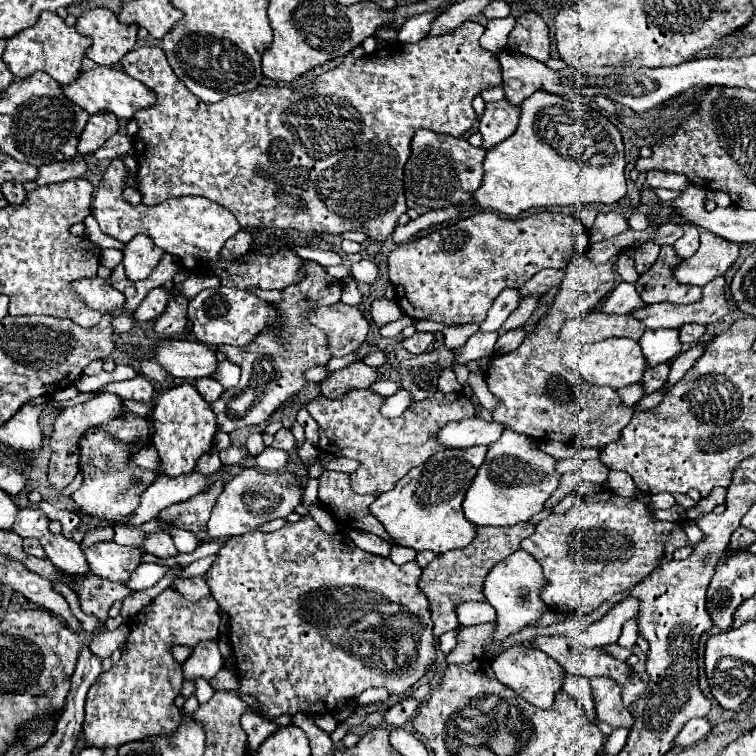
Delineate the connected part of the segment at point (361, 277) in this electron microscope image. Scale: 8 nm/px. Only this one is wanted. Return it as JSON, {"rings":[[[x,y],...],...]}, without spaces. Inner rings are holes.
{"rings":[[[368,258],[350,264],[350,274],[356,282],[364,282],[364,284],[380,282],[380,268],[376,262],[372,262]]]}

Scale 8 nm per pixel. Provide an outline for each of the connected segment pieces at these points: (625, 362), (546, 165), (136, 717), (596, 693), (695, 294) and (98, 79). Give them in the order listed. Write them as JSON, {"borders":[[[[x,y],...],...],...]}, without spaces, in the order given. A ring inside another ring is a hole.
{"borders":[[[[606,338],[594,344],[570,342],[570,354],[564,356],[564,362],[570,370],[576,370],[588,384],[610,386],[616,390],[642,380],[642,372],[646,370],[646,360],[642,356],[640,344],[630,338]]],[[[534,92],[522,102],[522,120],[518,130],[490,148],[484,158],[484,180],[472,194],[474,204],[506,216],[518,216],[530,208],[544,206],[580,206],[580,204],[614,204],[626,194],[624,178],[624,144],[618,128],[598,110],[568,110],[566,100],[550,92]],[[590,160],[612,160],[612,164],[594,166]]],[[[168,588],[130,620],[132,632],[120,662],[108,672],[102,672],[88,690],[82,724],[86,746],[120,746],[146,736],[174,732],[180,722],[174,698],[180,694],[184,676],[170,648],[174,644],[194,646],[202,640],[218,640],[218,610],[214,598],[206,600],[206,604],[186,604],[178,592],[170,592]]],[[[594,676],[590,678],[590,684],[592,684],[592,696],[594,696],[598,720],[610,724],[612,728],[620,728],[620,726],[630,728],[634,724],[634,716],[622,704],[622,696],[620,696],[622,686],[608,676]]],[[[664,244],[660,248],[658,260],[638,276],[636,280],[636,292],[640,294],[644,304],[656,304],[656,302],[670,302],[670,304],[690,304],[694,300],[700,300],[700,288],[692,284],[678,284],[672,278],[672,266],[680,258],[676,256],[674,248]]],[[[96,66],[88,72],[80,72],[78,78],[72,84],[62,86],[62,90],[64,90],[68,100],[72,100],[80,108],[84,108],[88,114],[108,110],[108,112],[114,112],[118,118],[124,118],[124,120],[130,120],[136,110],[146,108],[146,106],[154,104],[154,100],[156,100],[154,92],[148,86],[144,86],[140,80],[136,80],[136,78],[128,76],[126,72],[116,70],[112,66]]]]}

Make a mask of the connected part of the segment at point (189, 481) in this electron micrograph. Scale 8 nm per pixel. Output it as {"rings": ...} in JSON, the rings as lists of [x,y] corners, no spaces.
{"rings":[[[198,472],[182,474],[178,478],[160,476],[142,492],[140,508],[130,516],[128,524],[140,526],[150,520],[156,520],[158,514],[166,510],[170,504],[190,500],[192,496],[204,492],[206,488],[208,488],[208,476]]]}

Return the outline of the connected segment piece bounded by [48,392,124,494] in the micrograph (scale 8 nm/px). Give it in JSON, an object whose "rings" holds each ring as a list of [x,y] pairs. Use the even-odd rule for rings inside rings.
{"rings":[[[104,392],[102,396],[96,396],[84,404],[76,404],[72,408],[64,408],[56,422],[54,422],[54,432],[52,432],[52,442],[50,442],[50,448],[52,448],[52,456],[50,456],[50,466],[48,466],[48,480],[50,484],[56,488],[58,494],[62,494],[62,490],[74,480],[76,472],[78,472],[78,438],[80,434],[90,428],[90,426],[96,426],[96,424],[102,424],[106,420],[112,420],[116,418],[118,414],[124,412],[124,402],[120,396],[114,396],[114,394],[108,394]]]}

